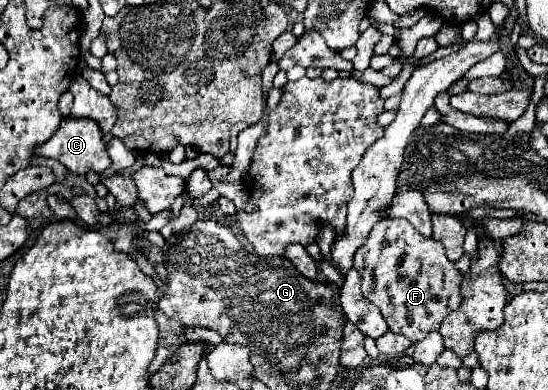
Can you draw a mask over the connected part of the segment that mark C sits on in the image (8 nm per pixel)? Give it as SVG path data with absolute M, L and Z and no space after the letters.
M67 117L63 119L61 127L55 131L55 135L41 143L37 149L35 149L37 155L41 157L51 157L51 159L57 159L59 163L63 163L69 171L73 173L79 173L79 175L85 175L89 171L95 171L95 173L103 173L105 169L109 169L111 165L111 157L107 153L107 141L105 141L105 135L101 133L99 125L95 121L89 121L89 119L73 119L73 117Z

